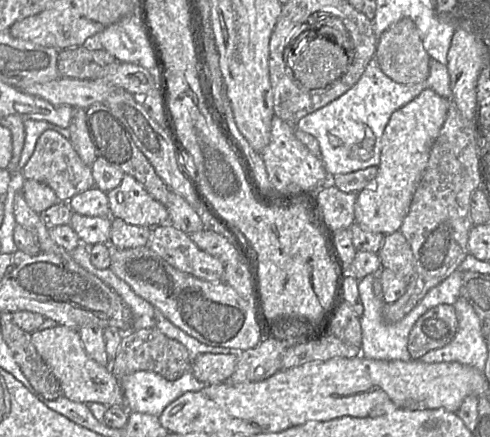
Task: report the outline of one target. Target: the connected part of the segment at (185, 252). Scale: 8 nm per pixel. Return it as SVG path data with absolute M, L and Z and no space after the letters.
M170 222L153 227L146 246L181 272L209 282L223 281L225 264L201 250L188 234L175 228Z

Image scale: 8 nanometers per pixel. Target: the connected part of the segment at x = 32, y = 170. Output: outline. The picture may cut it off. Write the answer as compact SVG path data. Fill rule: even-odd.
M46 130L38 138L33 154L21 170L25 179L36 180L49 186L59 202L68 202L74 195L95 187L91 166L82 162L69 139Z

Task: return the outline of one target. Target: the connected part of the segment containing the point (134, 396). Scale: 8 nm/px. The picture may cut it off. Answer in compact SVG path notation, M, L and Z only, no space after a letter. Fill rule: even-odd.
M191 370L169 381L153 371L136 371L121 379L128 412L140 412L159 417L163 410L186 392L207 386L195 378Z

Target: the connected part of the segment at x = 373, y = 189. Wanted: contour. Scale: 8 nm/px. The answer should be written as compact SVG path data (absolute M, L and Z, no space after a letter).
M426 89L393 112L382 136L377 175L356 195L355 223L366 230L384 235L400 230L426 169L432 145L446 120L448 108L449 102L446 99Z

